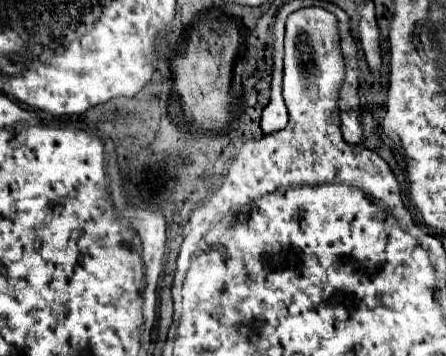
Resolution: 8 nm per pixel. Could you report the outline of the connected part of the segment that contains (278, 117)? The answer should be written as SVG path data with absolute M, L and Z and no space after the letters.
M273 59L273 83L271 83L271 101L263 109L261 117L261 129L263 133L275 133L287 125L287 107L281 95L281 85L283 85L283 59Z

